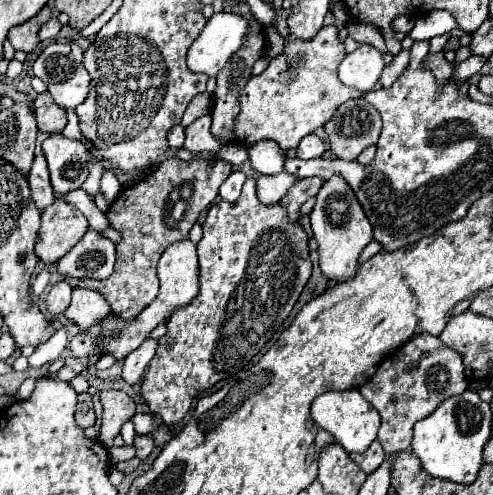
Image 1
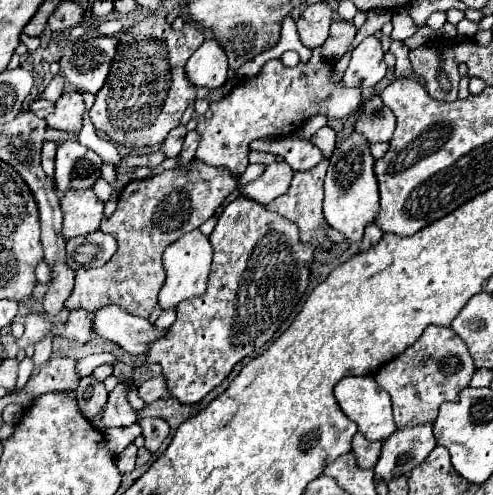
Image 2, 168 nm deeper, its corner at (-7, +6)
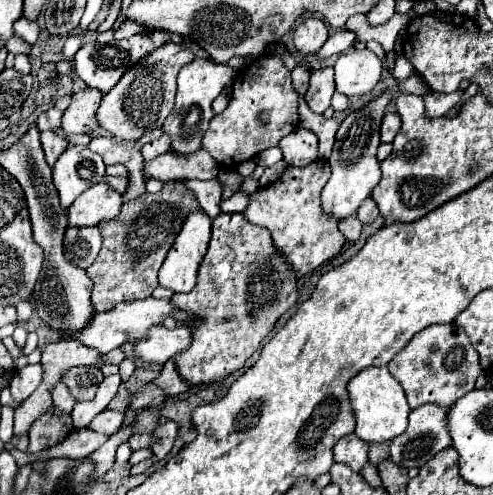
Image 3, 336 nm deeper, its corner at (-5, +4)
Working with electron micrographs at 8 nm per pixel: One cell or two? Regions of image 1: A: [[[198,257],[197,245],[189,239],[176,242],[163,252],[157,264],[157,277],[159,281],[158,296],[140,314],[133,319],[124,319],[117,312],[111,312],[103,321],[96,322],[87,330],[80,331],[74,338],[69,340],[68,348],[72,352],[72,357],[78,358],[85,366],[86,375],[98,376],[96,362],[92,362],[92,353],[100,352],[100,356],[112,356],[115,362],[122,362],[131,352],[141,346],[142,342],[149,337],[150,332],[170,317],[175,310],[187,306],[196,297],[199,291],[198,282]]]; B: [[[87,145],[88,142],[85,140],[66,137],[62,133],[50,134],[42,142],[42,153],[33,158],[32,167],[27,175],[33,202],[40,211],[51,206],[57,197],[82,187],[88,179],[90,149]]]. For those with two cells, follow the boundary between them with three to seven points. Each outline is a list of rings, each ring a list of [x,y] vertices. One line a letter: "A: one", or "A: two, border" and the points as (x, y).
A: one
B: two, border (43, 152), (51, 181), (51, 188), (57, 196)

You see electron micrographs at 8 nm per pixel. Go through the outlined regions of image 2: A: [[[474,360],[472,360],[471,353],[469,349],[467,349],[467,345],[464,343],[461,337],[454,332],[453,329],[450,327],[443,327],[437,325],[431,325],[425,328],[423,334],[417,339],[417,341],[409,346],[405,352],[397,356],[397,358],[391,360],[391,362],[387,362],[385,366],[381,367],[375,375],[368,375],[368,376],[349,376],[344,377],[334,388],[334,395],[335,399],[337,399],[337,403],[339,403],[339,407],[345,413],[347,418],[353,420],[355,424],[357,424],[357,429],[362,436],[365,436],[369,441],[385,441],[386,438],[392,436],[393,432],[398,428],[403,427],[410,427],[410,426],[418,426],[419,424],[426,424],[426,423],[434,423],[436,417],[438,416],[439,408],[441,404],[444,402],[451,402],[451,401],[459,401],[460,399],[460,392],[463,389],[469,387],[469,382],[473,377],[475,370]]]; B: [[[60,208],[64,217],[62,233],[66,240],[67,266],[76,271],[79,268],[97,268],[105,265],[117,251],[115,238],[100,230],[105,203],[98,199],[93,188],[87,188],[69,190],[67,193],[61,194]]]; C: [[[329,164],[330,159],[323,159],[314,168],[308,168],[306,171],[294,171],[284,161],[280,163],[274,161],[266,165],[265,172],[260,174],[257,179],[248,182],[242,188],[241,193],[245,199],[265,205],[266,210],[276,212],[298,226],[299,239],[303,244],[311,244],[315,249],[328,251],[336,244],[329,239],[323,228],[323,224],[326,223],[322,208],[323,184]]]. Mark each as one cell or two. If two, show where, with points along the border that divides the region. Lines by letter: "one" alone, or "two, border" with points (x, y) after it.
A: two, border (374, 375), (374, 380), (388, 394), (391, 400), (392, 416), (398, 427)
B: two, border (99, 229), (74, 235), (66, 240)
C: two, border (293, 170), (288, 188), (265, 205)

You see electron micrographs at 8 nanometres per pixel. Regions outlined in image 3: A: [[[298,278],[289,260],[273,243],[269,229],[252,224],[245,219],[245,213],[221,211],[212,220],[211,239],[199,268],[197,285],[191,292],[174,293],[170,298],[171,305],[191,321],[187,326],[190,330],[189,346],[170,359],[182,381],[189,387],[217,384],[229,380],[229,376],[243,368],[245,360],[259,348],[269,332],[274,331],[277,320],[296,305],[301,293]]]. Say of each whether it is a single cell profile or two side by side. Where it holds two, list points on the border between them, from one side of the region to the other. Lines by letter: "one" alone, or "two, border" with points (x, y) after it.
A: one

